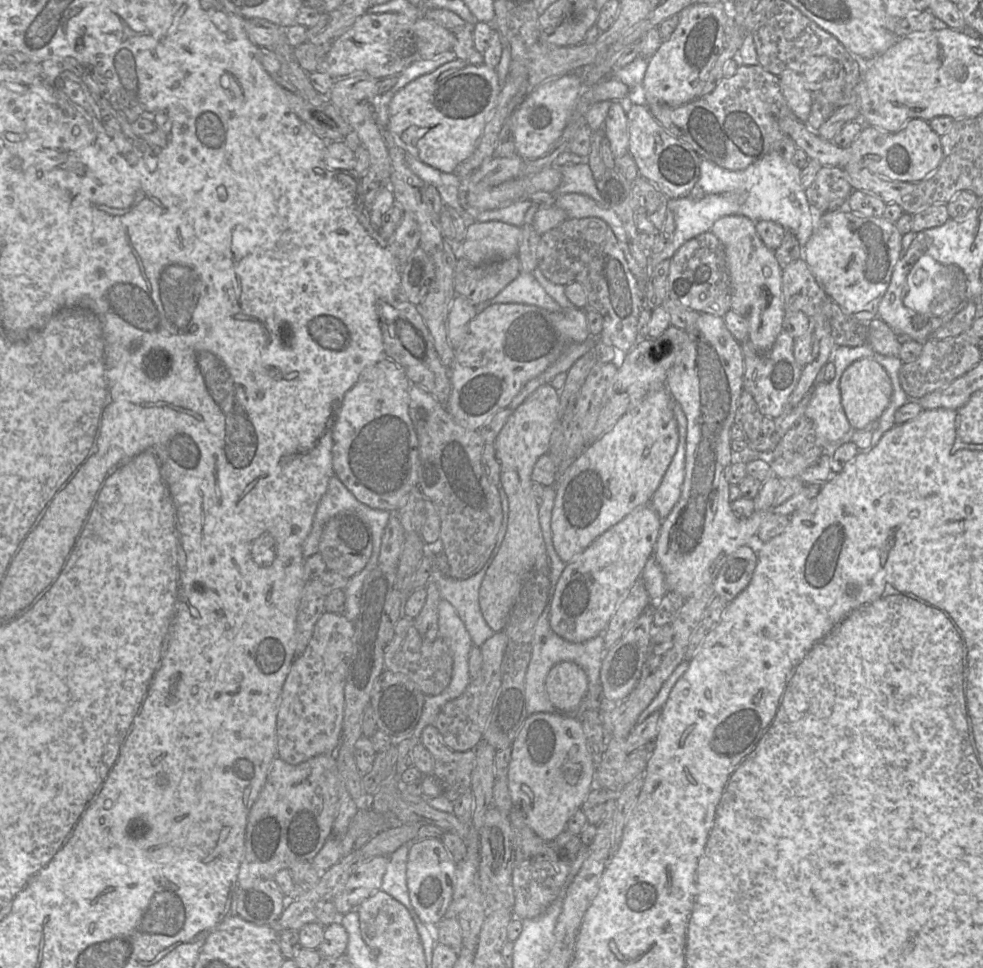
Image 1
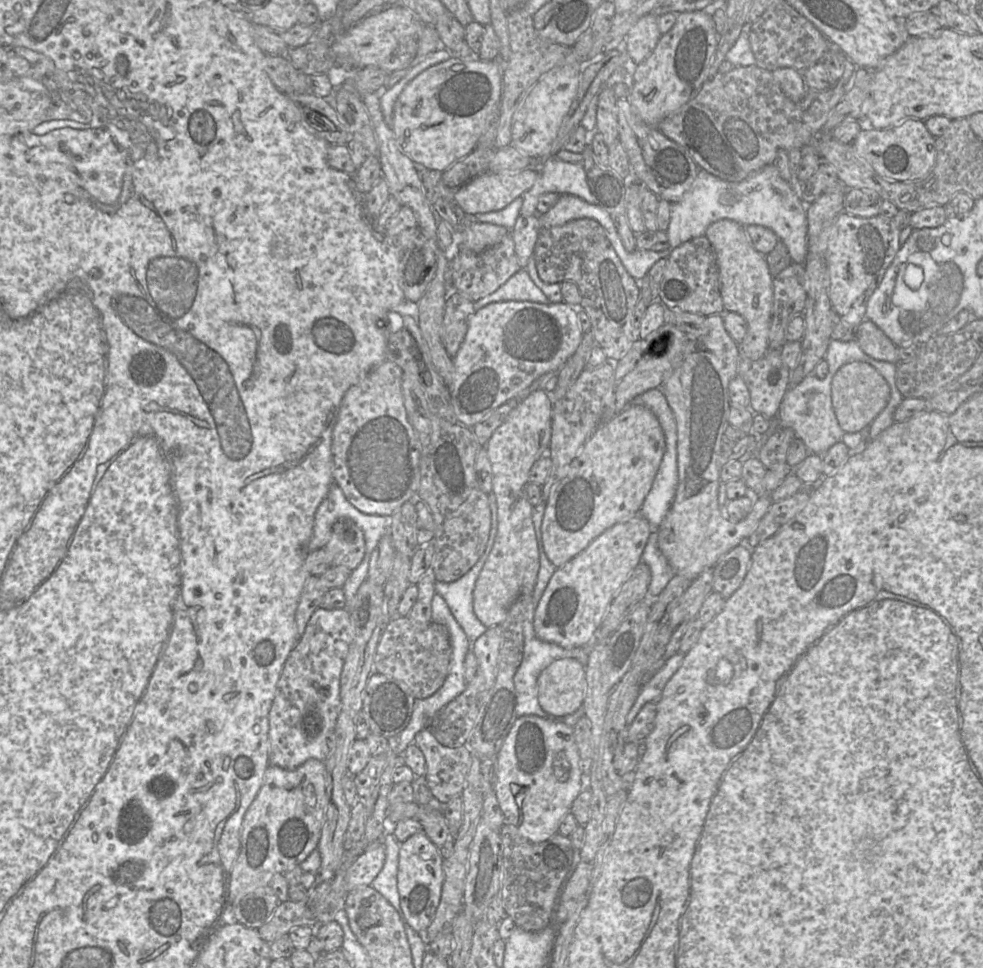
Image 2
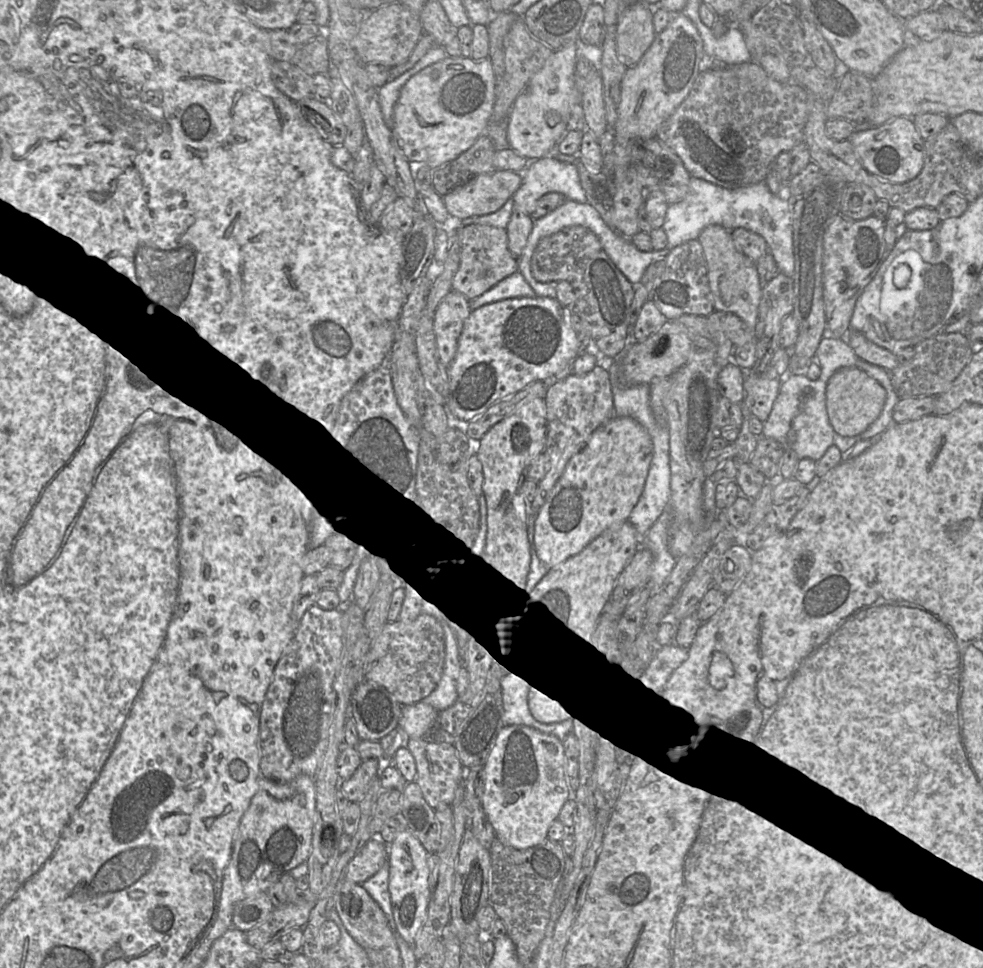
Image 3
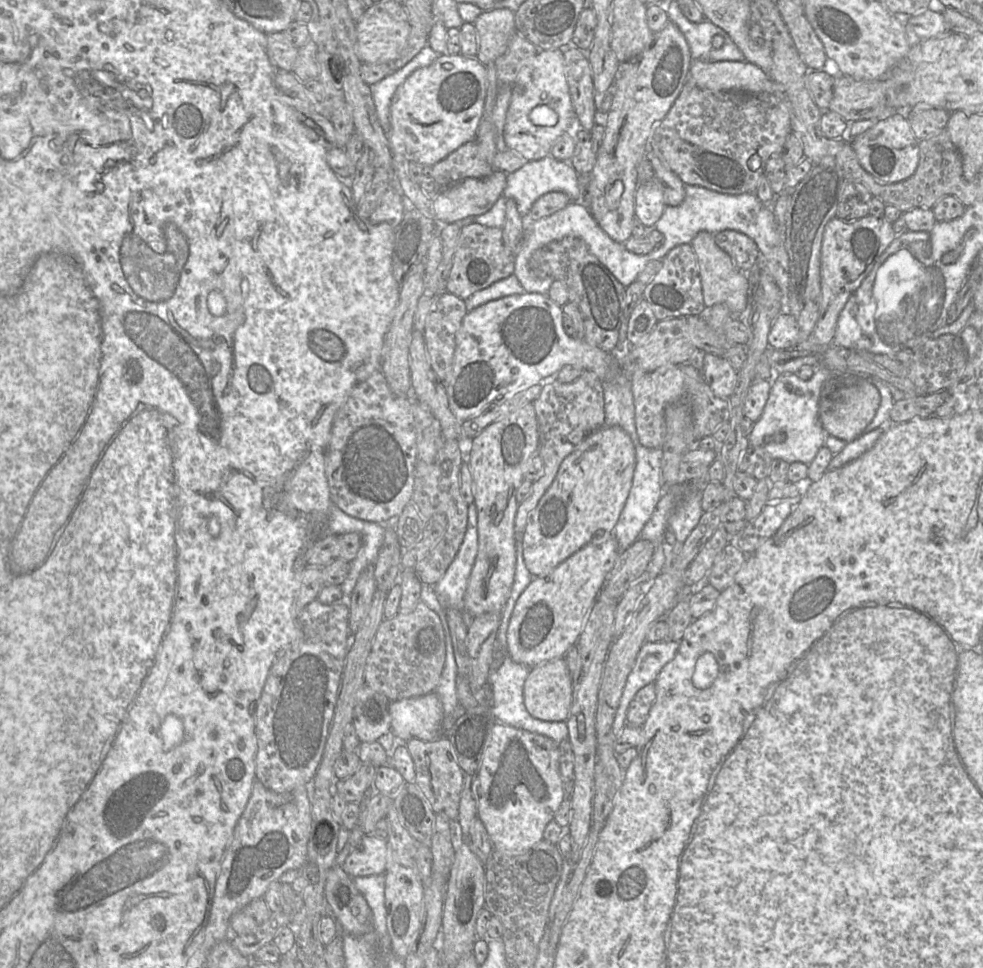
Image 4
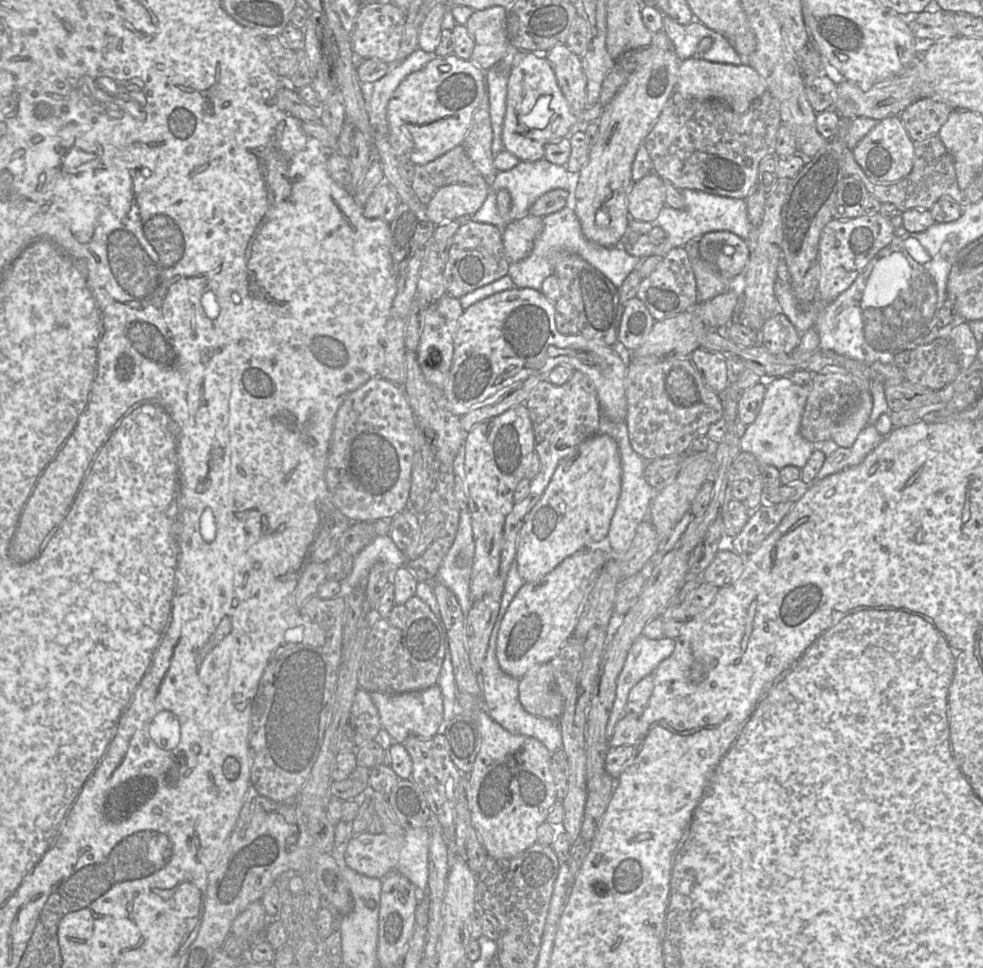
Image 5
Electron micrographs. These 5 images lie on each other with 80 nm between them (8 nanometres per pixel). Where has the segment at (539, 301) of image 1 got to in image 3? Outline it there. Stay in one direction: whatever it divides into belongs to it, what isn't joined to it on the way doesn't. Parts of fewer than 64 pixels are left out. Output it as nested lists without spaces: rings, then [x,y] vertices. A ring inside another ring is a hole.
[[[520,272],[504,278],[480,296],[469,300],[471,311],[481,306],[511,298],[535,297],[536,294]]]

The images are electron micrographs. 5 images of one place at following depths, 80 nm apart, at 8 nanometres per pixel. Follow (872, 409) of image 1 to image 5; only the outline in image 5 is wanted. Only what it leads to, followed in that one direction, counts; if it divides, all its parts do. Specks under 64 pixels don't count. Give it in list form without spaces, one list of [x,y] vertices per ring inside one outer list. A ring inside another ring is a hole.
[[[868,395],[863,398],[842,420],[832,427],[831,439],[839,447],[850,447],[866,425],[873,406],[873,400]]]

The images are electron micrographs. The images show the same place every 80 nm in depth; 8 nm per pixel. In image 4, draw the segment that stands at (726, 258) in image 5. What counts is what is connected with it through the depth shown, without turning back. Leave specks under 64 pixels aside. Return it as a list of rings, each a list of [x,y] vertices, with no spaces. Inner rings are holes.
[[[724,230],[714,233],[714,240],[740,271],[748,272],[760,263],[759,248],[749,236],[736,230]]]

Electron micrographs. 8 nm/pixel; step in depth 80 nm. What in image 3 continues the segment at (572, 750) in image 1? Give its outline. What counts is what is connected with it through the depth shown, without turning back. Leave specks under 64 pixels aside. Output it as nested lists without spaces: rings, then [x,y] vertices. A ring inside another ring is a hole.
[[[506,725],[498,734],[496,742],[483,766],[481,780],[481,806],[488,816],[495,837],[516,849],[527,849],[548,838],[551,823],[570,798],[565,774],[565,754],[562,740],[525,725]]]

